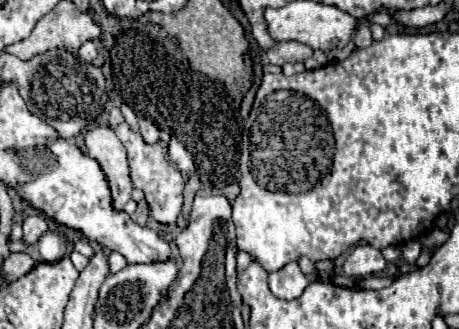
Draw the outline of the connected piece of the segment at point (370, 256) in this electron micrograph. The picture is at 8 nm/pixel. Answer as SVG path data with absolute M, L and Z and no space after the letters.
M362 244L356 246L350 256L344 262L344 274L352 276L352 278L364 278L364 276L372 276L382 272L386 266L386 260L382 256L380 250L376 250L370 244Z

